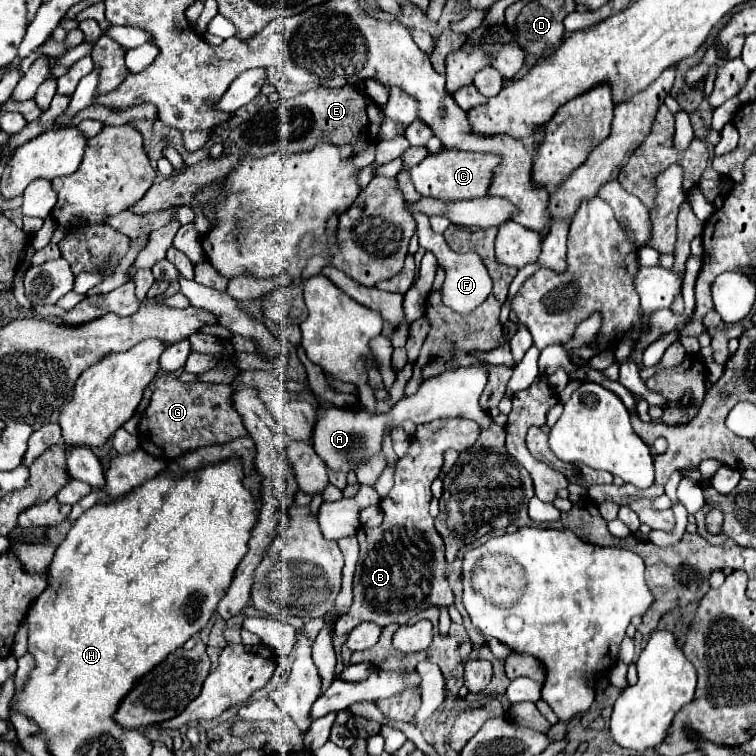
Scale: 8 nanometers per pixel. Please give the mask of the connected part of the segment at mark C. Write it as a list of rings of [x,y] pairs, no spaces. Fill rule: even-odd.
[[[442,150],[440,154],[430,154],[422,164],[410,168],[412,182],[422,196],[442,198],[442,200],[458,200],[458,198],[478,198],[488,194],[488,186],[492,184],[492,170],[500,164],[496,154],[480,154],[480,152],[460,152],[460,150]]]

